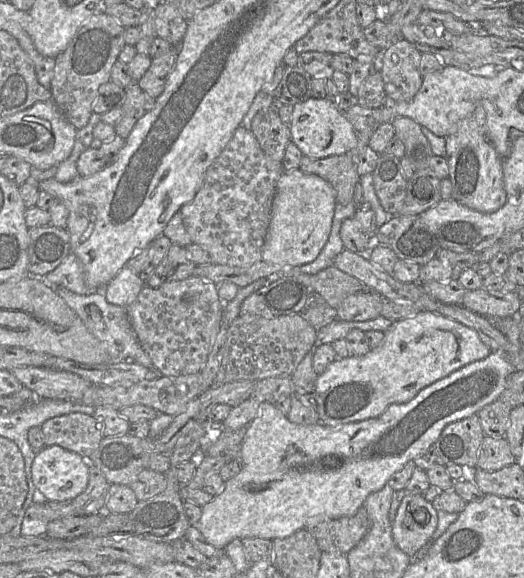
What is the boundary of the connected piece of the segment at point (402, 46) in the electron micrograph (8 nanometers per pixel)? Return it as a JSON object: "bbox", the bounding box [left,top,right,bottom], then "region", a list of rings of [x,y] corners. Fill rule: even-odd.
{"bbox":[375,39,423,102],"region":[[[405,39],[381,49],[375,67],[382,75],[388,98],[400,102],[414,97],[423,81],[419,71],[421,56],[422,52]]]}

